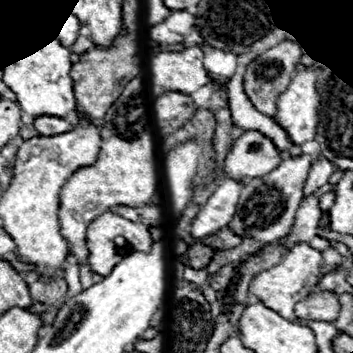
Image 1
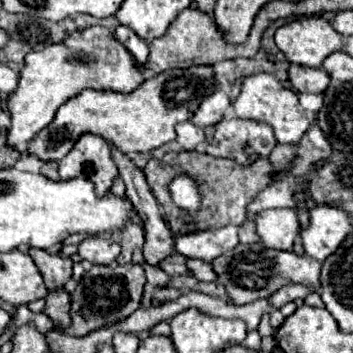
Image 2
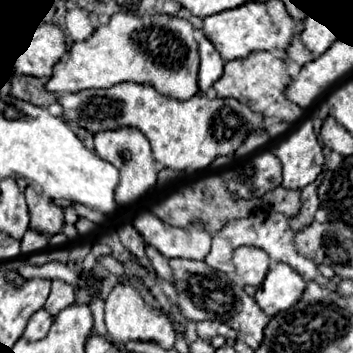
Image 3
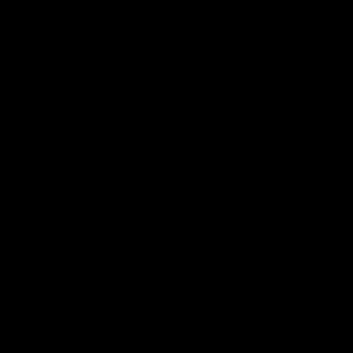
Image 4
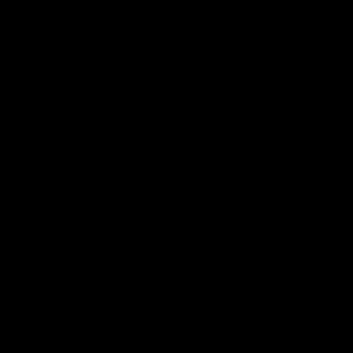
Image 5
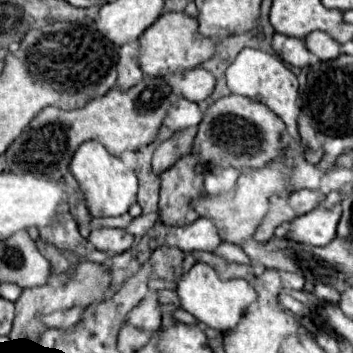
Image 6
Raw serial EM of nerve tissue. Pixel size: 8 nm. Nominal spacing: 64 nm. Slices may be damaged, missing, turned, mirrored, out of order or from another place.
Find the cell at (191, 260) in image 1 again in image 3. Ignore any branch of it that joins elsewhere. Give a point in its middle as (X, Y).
(130, 239)

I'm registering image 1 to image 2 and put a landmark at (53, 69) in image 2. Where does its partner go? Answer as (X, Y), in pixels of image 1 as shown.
(22, 205)

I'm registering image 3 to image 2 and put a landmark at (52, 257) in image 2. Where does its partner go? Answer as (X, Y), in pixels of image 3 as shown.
(45, 210)

